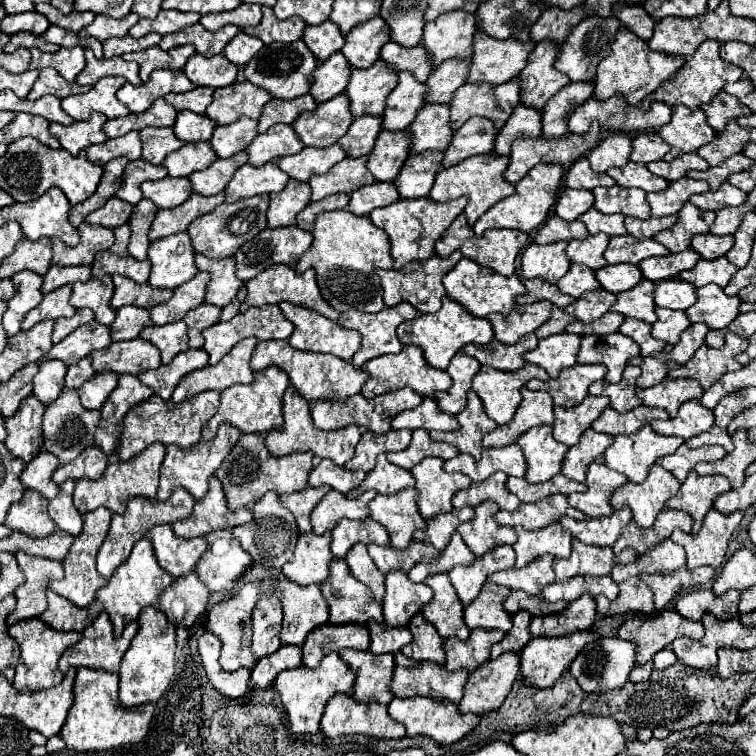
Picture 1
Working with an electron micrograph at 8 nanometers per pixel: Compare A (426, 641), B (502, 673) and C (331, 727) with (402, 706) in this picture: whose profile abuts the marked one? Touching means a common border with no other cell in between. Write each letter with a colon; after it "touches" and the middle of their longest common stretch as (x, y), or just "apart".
A: apart
B: touches (466, 713)
C: touches (394, 720)

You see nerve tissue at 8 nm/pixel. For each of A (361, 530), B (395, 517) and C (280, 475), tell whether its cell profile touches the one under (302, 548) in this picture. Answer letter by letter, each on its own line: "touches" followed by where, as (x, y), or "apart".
A: touches (330, 544)
B: apart
C: apart

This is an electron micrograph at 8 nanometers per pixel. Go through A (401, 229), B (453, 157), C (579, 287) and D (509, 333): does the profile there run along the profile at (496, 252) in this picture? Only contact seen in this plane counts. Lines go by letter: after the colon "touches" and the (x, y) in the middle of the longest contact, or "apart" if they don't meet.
A: touches (445, 231)
B: apart
C: apart
D: apart

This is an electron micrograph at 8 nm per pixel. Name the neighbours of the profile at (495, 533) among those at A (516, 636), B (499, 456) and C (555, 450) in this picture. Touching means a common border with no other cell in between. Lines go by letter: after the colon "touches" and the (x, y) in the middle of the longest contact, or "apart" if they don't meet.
A: apart
B: apart
C: apart

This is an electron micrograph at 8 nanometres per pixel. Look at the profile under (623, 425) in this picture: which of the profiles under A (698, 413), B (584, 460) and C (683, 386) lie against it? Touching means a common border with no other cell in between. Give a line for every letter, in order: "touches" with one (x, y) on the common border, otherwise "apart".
A: touches (659, 419)
B: touches (601, 432)
C: touches (657, 407)

